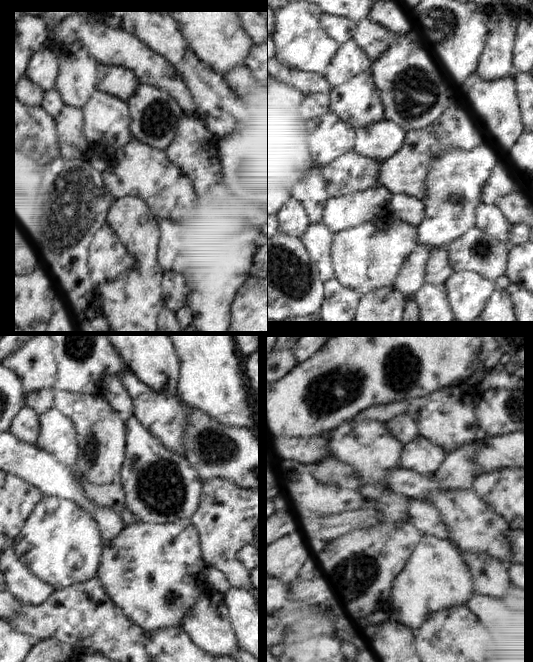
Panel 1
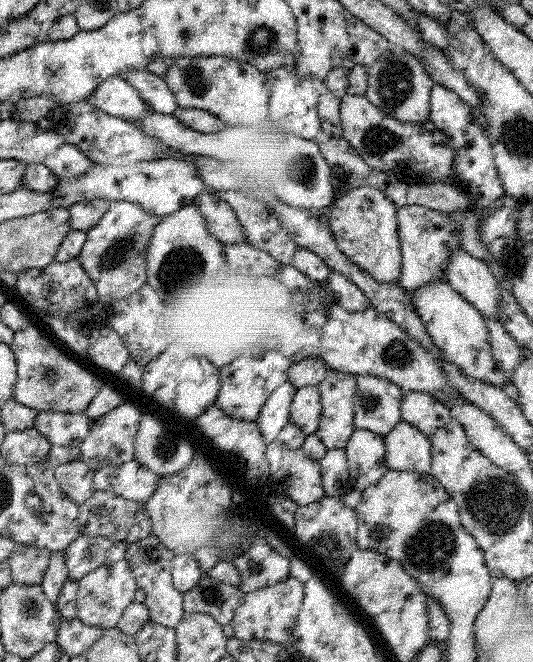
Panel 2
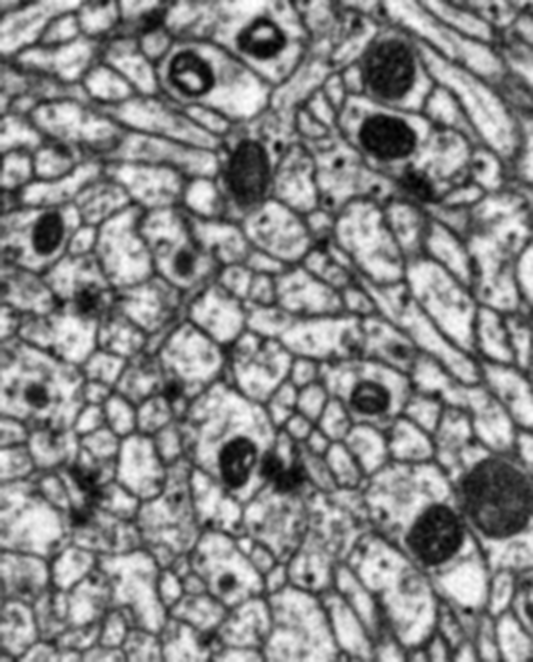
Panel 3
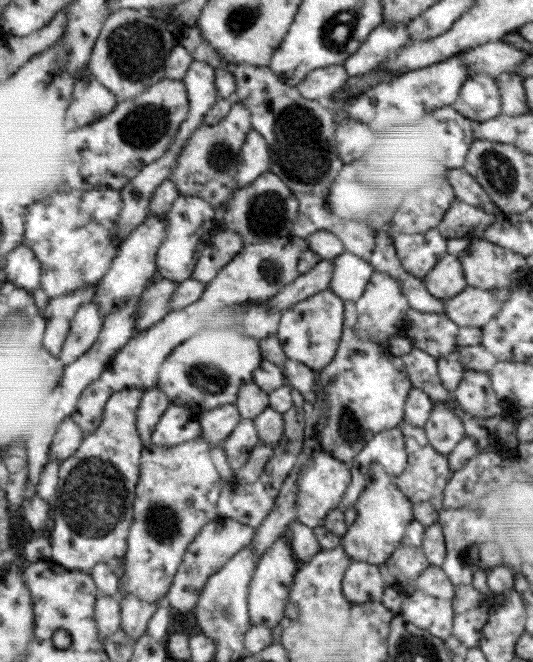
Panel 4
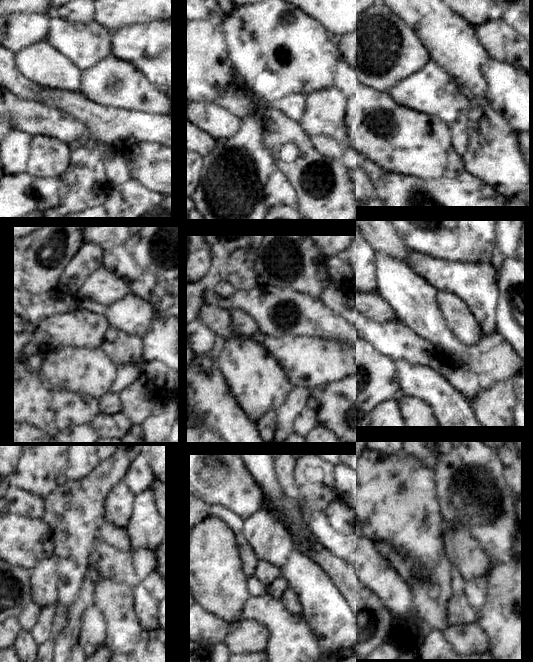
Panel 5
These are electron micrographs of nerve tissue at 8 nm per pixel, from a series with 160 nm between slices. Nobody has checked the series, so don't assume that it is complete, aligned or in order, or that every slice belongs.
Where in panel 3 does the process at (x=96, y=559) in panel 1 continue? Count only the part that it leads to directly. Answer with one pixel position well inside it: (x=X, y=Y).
(x=361, y=230)

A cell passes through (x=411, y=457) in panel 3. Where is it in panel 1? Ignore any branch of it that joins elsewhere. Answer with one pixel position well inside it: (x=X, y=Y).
(x=156, y=117)

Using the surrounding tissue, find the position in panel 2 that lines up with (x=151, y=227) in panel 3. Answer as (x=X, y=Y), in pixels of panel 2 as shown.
(x=141, y=237)

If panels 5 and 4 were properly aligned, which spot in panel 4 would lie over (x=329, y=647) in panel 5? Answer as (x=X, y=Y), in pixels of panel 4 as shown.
(x=287, y=604)

